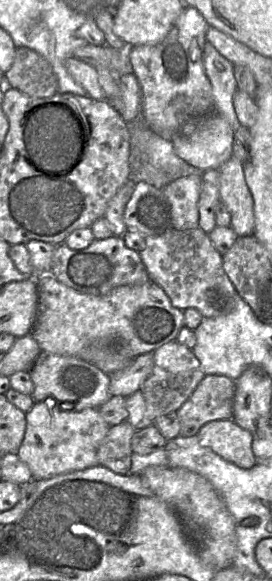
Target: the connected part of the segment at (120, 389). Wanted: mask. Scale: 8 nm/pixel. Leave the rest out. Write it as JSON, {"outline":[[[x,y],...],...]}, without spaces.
{"outline":[[[153,352],[138,355],[123,369],[110,374],[112,396],[128,397],[139,390],[153,369]]]}

